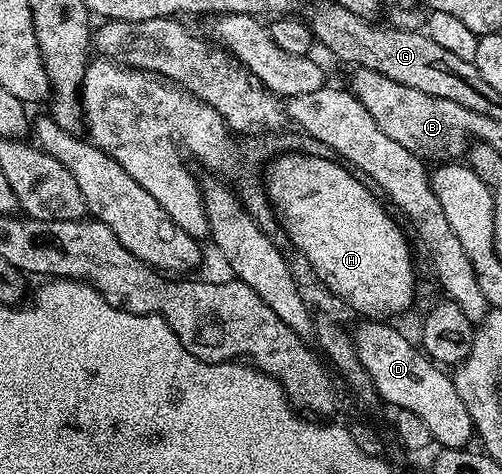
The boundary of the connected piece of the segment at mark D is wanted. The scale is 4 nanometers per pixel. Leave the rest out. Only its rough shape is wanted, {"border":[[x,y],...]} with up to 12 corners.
{"border":[[386,321],[352,331],[379,400],[428,424],[439,448],[475,438],[439,364]]}

